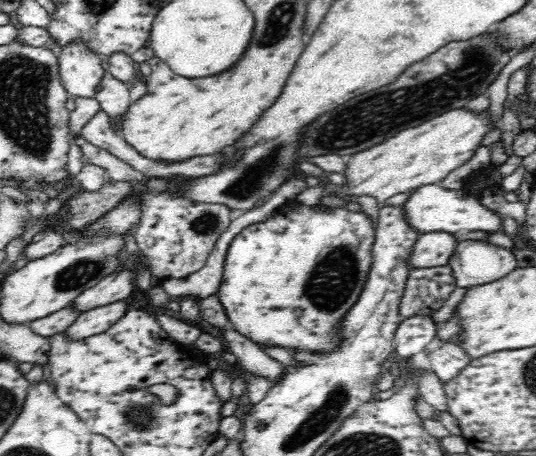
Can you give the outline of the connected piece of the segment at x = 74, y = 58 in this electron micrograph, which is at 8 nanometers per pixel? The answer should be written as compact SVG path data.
M68 44L61 49L59 76L67 93L73 98L94 98L101 88L106 71L100 56L84 44Z

